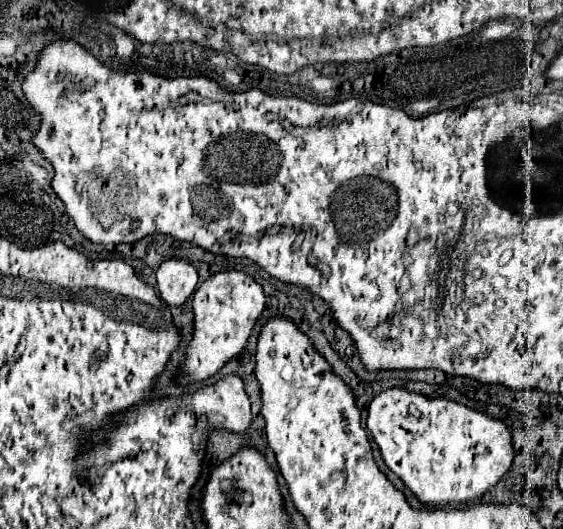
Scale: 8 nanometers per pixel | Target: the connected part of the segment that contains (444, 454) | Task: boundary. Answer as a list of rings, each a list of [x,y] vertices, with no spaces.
[[[399,387],[387,389],[373,399],[368,407],[366,428],[379,445],[387,467],[421,499],[421,503],[429,505],[465,503],[483,495],[489,487],[499,483],[515,457],[511,433],[499,419],[449,399],[425,399]]]

